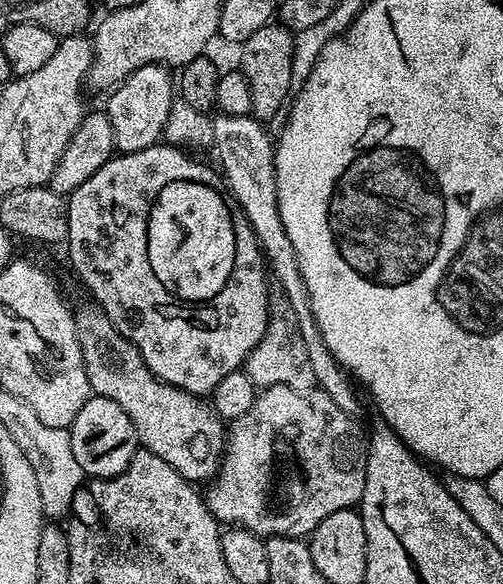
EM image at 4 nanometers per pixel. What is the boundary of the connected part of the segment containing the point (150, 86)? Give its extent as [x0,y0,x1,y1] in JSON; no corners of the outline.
[105,65,177,153]

